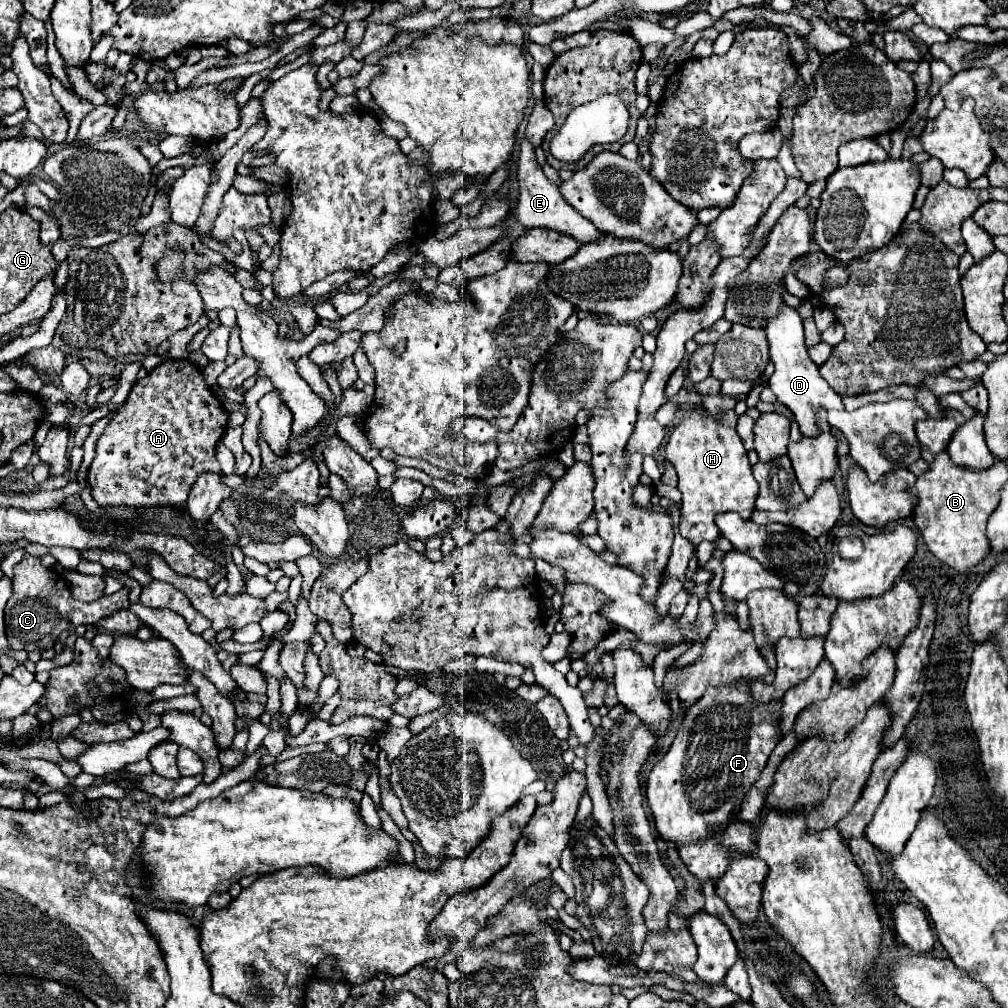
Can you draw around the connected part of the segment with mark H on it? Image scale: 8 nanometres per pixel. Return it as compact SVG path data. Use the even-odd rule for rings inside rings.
M693 407L685 413L681 423L671 429L669 441L665 443L665 455L675 465L679 477L681 499L681 521L679 533L693 545L701 541L715 541L719 537L717 525L713 521L719 511L737 511L741 517L749 517L755 507L757 481L751 475L751 463L743 441L739 439L735 425L737 413L721 411L719 417L705 415L703 409Z

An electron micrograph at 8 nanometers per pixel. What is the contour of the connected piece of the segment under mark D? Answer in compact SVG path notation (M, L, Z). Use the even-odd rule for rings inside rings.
M783 303L777 315L767 321L765 335L769 341L769 355L775 365L775 373L769 379L771 391L785 407L793 411L803 435L817 435L817 427L813 427L813 411L817 407L843 409L843 403L841 397L829 387L829 383L819 375L819 367L807 355L807 347L803 343L803 323L799 313Z

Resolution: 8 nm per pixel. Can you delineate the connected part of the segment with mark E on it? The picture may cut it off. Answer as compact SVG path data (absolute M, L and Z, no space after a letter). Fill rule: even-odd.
M527 135L521 137L519 143L519 157L517 157L517 181L519 181L519 203L515 209L515 219L533 229L533 227L545 227L545 229L555 229L567 235L573 235L579 243L591 243L593 239L597 239L597 235L601 233L593 223L589 223L589 219L581 217L569 203L565 203L563 195L559 193L559 187L555 183L551 183L545 173L541 171L541 167L537 165L535 159L535 147L531 145L531 141L527 139Z

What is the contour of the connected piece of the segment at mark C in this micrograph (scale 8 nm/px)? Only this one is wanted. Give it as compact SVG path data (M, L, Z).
M25 555L23 561L15 565L15 577L13 577L13 595L7 601L5 607L5 629L9 647L19 651L43 651L57 643L59 635L63 631L73 631L81 625L95 625L101 619L113 615L119 609L129 607L129 591L119 589L113 595L103 595L95 603L83 603L75 601L71 597L71 591L61 579L61 575L55 569L47 569L41 565L39 557Z

